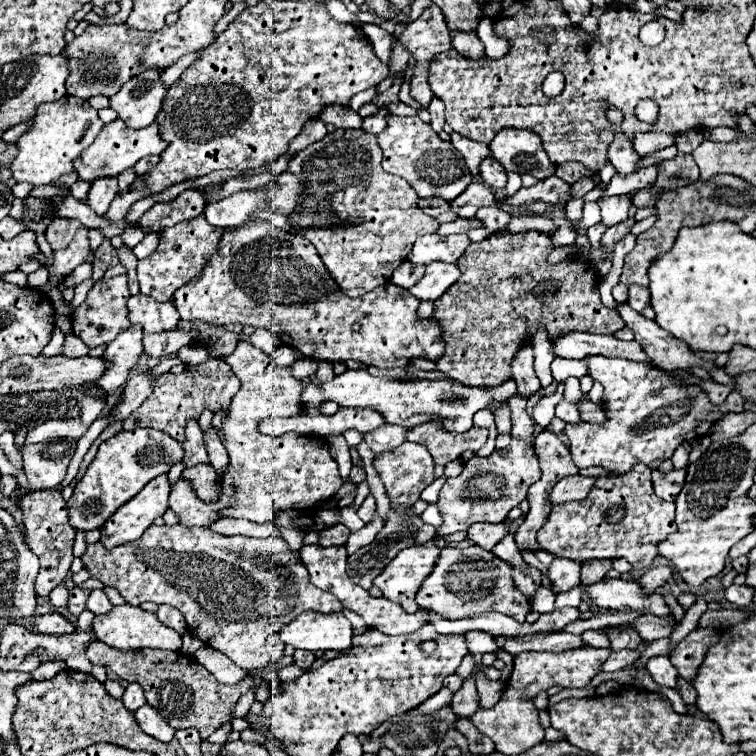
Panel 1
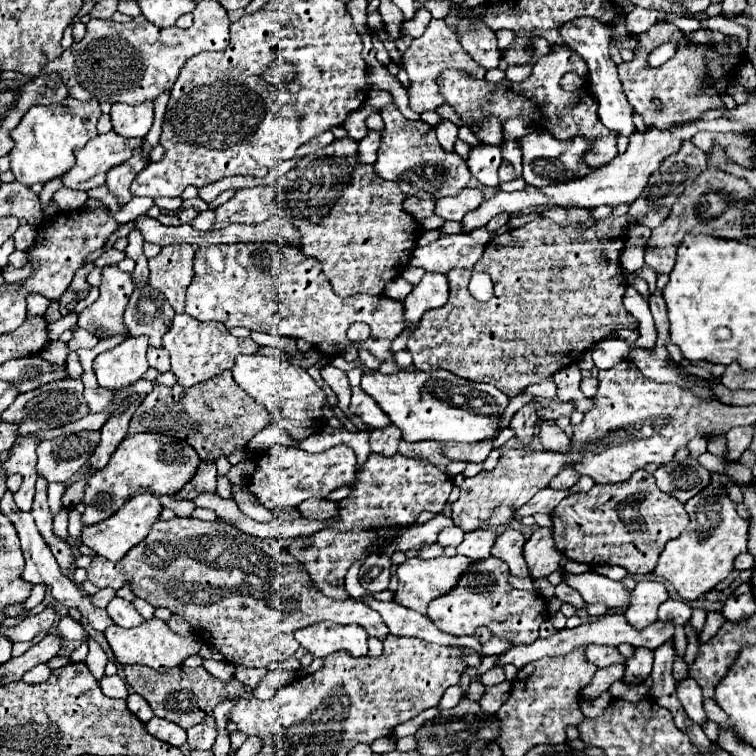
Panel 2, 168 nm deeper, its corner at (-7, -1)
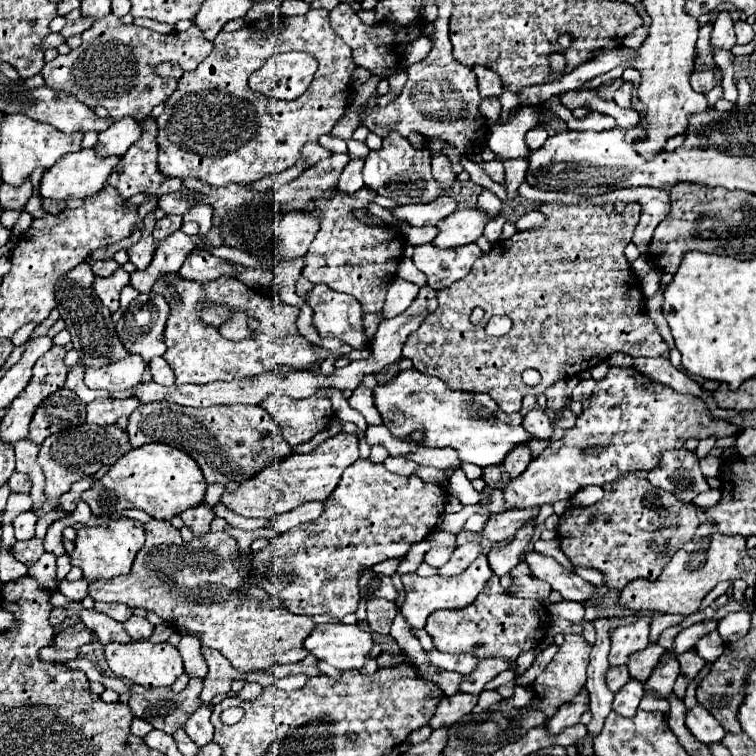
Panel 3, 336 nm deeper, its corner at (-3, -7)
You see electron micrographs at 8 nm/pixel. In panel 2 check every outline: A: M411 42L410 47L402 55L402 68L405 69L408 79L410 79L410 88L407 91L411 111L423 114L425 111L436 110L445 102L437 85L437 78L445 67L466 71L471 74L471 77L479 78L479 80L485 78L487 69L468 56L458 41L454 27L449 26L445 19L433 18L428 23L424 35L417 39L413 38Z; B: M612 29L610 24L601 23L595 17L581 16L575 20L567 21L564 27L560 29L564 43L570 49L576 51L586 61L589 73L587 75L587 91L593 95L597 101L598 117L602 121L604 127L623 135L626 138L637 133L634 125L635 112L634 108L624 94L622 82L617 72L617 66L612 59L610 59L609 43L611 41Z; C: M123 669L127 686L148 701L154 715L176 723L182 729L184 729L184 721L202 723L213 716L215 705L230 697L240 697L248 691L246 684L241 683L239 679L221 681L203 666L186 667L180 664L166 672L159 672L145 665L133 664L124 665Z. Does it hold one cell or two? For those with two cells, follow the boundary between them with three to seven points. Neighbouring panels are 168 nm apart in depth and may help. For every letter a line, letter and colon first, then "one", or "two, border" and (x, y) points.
A: one
B: one
C: one

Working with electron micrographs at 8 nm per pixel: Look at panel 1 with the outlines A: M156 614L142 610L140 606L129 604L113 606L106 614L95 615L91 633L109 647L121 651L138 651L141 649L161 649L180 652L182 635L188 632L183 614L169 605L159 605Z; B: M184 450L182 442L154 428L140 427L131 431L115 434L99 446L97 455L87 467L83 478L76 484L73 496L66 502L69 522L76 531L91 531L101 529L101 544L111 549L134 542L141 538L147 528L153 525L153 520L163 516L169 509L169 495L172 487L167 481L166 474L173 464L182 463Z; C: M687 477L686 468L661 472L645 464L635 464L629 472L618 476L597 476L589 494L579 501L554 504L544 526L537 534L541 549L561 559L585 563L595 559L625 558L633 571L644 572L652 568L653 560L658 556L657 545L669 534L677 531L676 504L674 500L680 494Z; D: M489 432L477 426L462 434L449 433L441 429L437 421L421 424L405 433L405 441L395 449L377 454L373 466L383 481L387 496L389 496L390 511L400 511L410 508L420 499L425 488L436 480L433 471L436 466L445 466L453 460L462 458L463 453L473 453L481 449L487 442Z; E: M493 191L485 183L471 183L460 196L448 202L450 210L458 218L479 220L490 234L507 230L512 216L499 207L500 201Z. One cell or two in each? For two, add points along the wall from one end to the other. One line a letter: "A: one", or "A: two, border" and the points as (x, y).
A: two, border (156, 614), (156, 617), (164, 625), (171, 627), (181, 635)
B: two, border (165, 475), (158, 475), (150, 480), (123, 503), (100, 528)
C: two, border (651, 468), (650, 474), (654, 492), (662, 499), (673, 502)
D: two, border (405, 441), (421, 443), (436, 465)
E: two, border (498, 207), (482, 206), (475, 213), (476, 218)

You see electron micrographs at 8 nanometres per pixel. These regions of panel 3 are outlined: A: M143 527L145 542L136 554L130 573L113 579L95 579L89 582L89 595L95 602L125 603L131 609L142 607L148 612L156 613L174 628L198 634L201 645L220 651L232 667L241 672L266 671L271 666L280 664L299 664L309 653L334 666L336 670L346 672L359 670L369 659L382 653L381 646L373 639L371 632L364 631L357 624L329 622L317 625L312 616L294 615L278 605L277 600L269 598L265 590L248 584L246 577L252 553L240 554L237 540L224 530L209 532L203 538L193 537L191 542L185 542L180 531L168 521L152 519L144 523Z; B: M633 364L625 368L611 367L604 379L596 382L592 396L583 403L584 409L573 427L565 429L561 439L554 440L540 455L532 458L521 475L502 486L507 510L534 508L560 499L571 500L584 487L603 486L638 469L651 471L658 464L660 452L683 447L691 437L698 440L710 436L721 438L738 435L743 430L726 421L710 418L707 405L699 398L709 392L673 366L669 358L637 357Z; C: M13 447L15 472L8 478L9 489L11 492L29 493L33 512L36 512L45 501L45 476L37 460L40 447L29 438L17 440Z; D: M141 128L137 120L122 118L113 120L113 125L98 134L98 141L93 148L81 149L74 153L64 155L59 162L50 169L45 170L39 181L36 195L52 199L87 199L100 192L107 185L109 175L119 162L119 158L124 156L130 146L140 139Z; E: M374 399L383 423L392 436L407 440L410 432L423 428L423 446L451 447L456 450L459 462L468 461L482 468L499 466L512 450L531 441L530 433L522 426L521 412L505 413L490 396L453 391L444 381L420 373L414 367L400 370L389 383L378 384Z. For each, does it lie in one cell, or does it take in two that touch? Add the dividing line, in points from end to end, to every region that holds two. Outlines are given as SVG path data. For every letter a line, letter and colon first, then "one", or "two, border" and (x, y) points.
A: two, border (316, 624), (303, 641), (303, 646), (309, 652)
B: two, border (633, 366), (656, 382), (671, 386), (678, 392), (689, 393), (698, 397)
C: two, border (15, 472), (23, 472), (28, 476), (31, 482), (29, 492)
D: two, border (93, 148), (98, 157), (114, 156), (117, 159)
E: one

